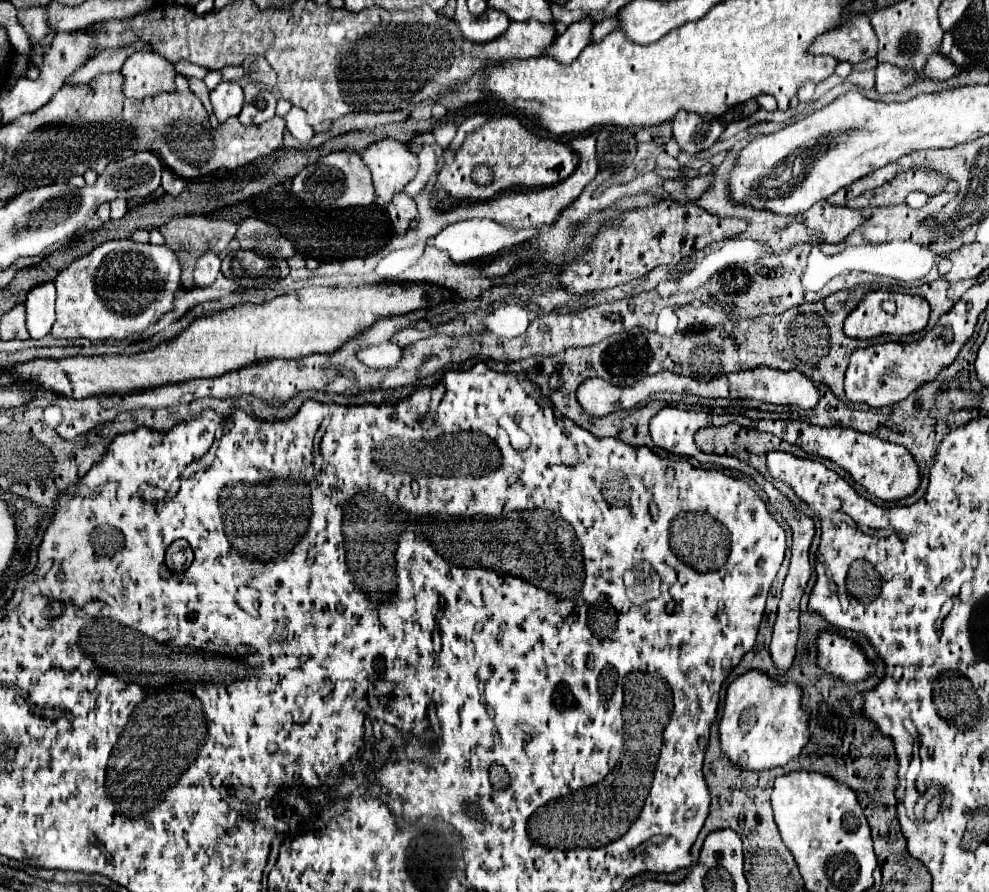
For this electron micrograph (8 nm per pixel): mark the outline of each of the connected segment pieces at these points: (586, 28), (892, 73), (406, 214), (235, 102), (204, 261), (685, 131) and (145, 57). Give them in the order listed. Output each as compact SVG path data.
M591 20L571 24L565 34L555 38L555 42L551 42L543 50L543 56L551 56L551 58L559 60L561 64L571 64L575 60L575 56L579 56L581 50L589 44L591 28L593 28Z
M879 64L875 68L875 92L887 94L887 92L899 92L907 86L907 80L897 68L891 64Z
M401 192L399 196L395 196L395 200L391 200L391 204L387 206L391 224L393 224L393 232L395 234L403 234L409 228L409 222L417 216L417 206L415 200L411 200L405 192Z
M221 82L215 90L209 92L213 114L219 122L225 122L231 116L239 116L243 106L243 90L237 82Z
M205 252L197 260L197 264L195 264L195 272L193 272L195 284L197 286L209 286L209 284L213 284L217 274L219 274L219 268L221 268L219 256L213 254L213 252Z
M679 112L679 116L675 116L673 120L673 138L677 140L679 148L689 154L711 148L719 140L723 130L725 124L715 116L695 116Z
M135 52L121 68L125 76L125 94L129 98L153 96L159 90L173 90L173 64L151 52Z

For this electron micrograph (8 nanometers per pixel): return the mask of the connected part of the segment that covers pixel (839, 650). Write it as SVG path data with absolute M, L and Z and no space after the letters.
M829 632L819 634L819 666L825 672L841 676L845 682L859 682L873 672L873 666L867 664L865 654L851 642L831 636Z

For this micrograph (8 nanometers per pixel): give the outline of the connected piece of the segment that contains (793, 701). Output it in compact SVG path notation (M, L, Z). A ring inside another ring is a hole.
M749 670L727 688L719 742L723 754L741 770L763 772L795 760L809 740L807 710L801 706L797 684L779 684L759 670Z

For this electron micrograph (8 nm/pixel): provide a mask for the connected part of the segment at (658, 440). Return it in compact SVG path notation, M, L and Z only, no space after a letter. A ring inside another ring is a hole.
M663 408L649 422L651 438L655 446L665 448L679 456L693 456L699 460L699 448L695 446L695 432L699 428L711 426L709 414L685 412L677 408Z

